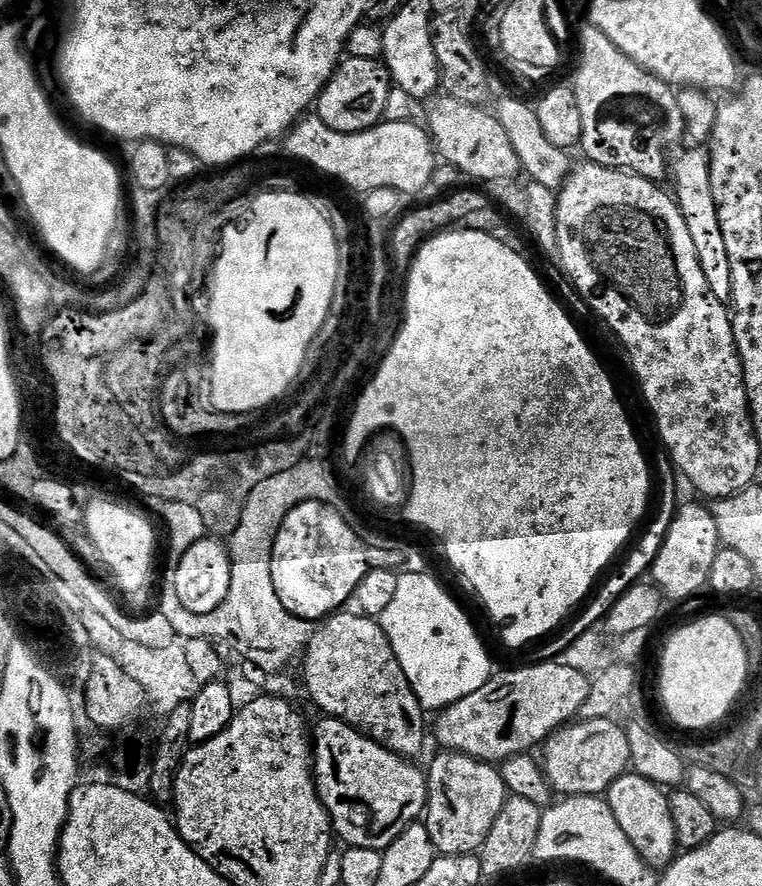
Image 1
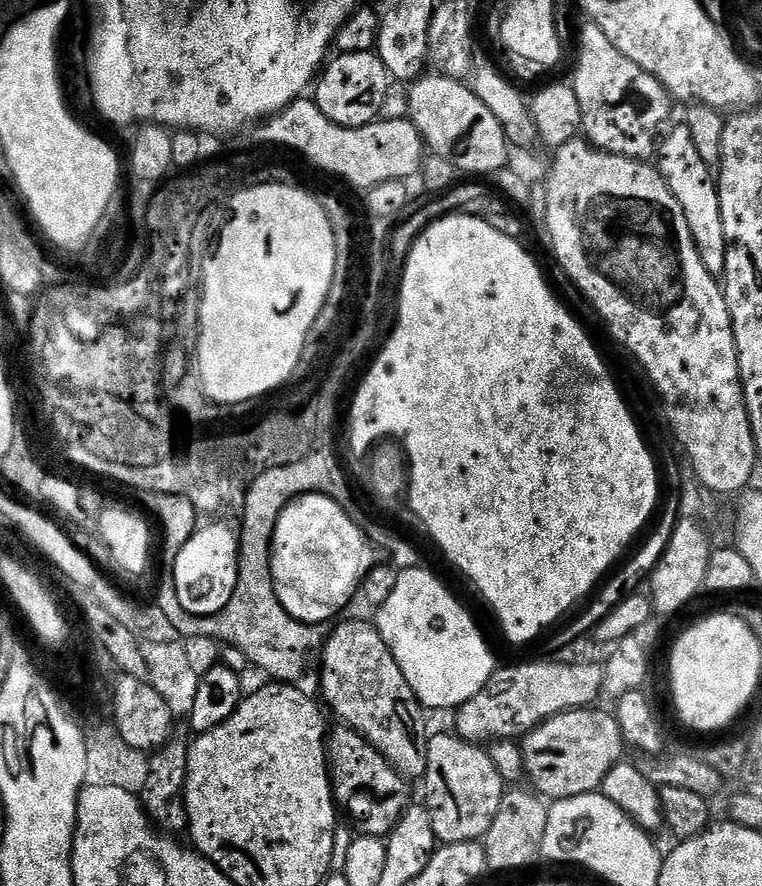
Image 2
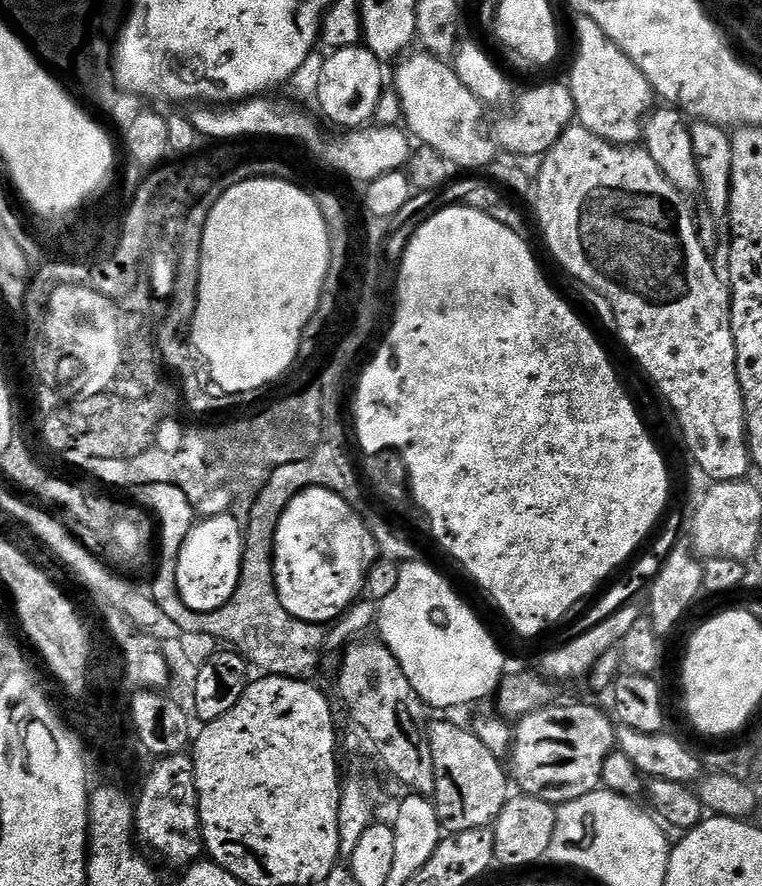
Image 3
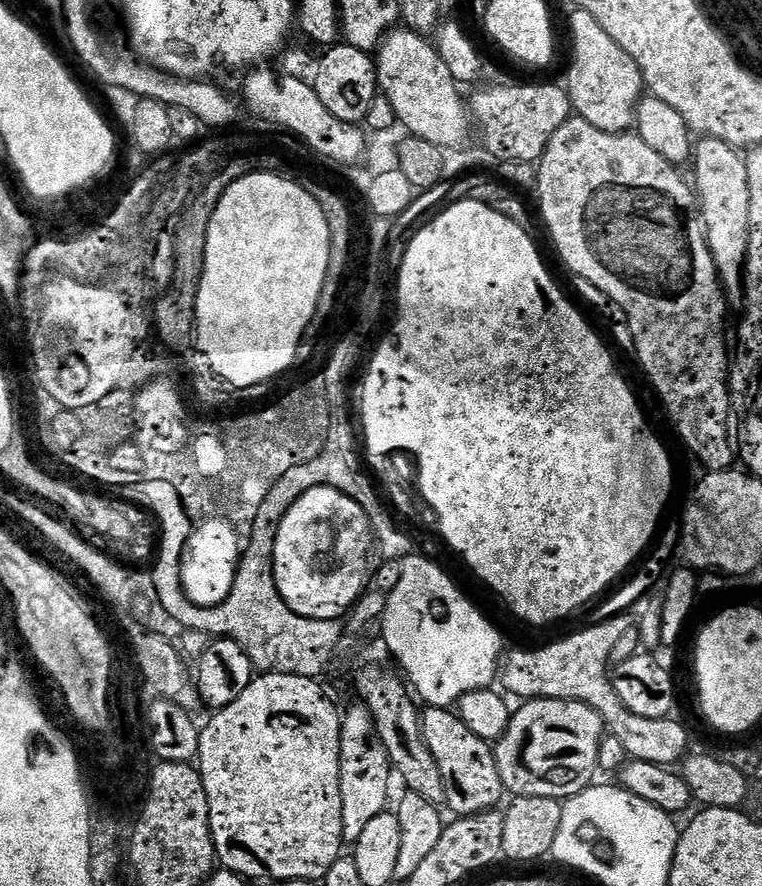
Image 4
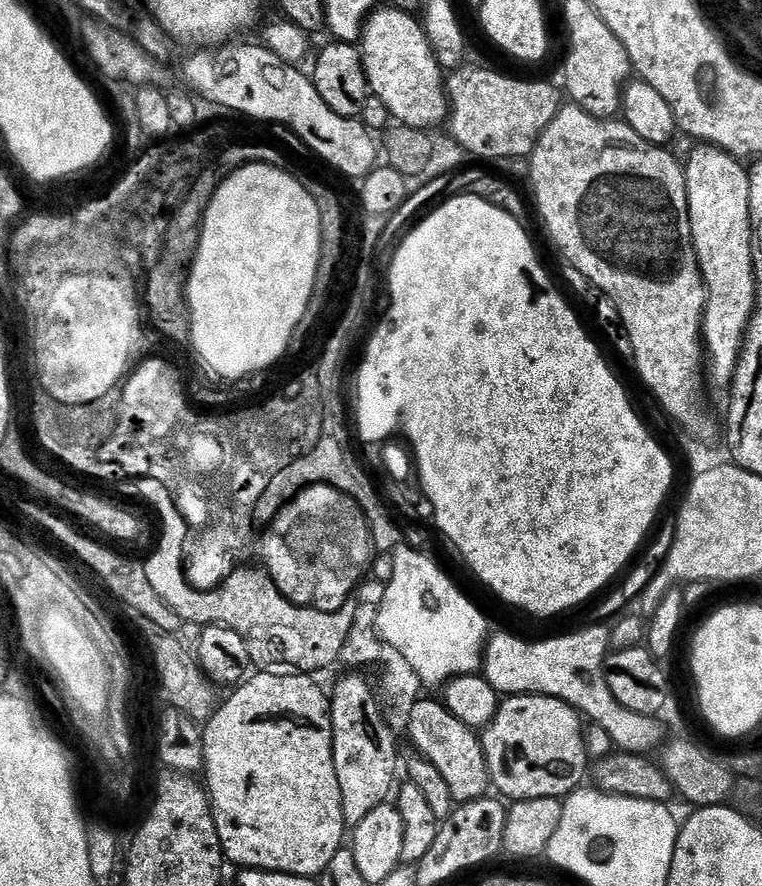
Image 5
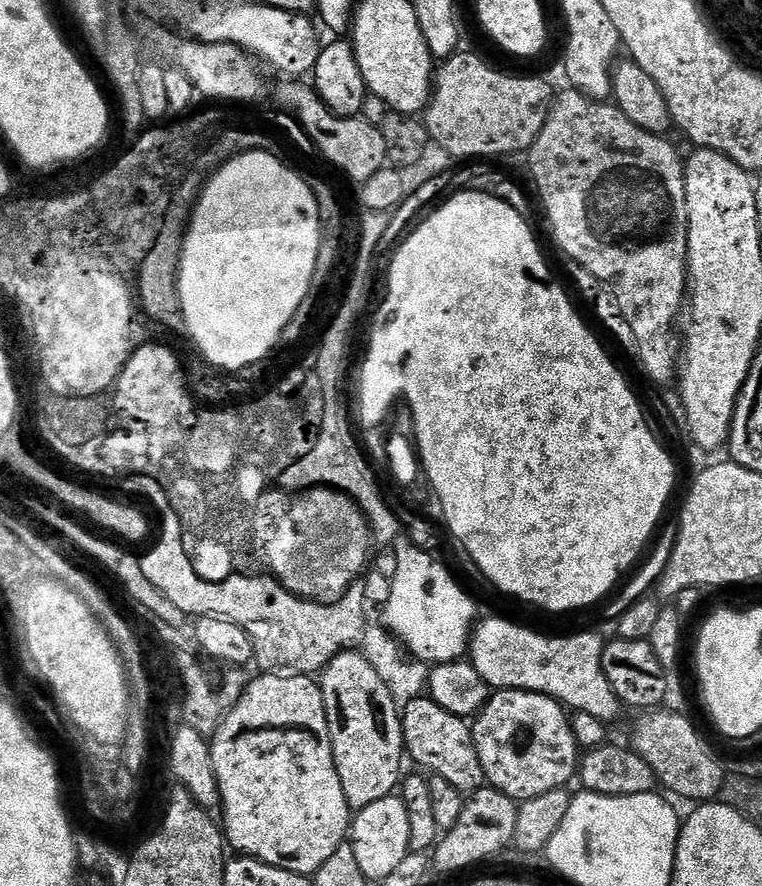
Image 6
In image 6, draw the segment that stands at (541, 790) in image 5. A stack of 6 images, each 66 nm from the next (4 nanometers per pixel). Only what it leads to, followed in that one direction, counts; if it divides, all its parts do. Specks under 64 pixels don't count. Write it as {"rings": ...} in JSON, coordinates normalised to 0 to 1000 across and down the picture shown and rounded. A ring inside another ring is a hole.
{"rings":[[[659,777],[647,780],[640,787],[640,793],[635,796],[631,804],[626,804],[617,817],[619,824],[619,836],[627,847],[627,860],[633,860],[633,869],[635,870],[636,881],[644,888],[659,892],[659,896],[664,896],[669,902],[678,905],[686,905],[696,901],[706,901],[706,896],[717,896],[728,889],[738,889],[749,886],[749,880],[759,871],[759,841],[753,828],[751,827],[751,815],[747,805],[743,802],[740,796],[734,795],[732,791],[722,789],[719,786],[713,786],[705,781],[686,781],[678,777]]]}

